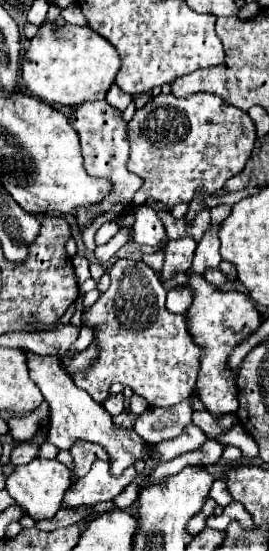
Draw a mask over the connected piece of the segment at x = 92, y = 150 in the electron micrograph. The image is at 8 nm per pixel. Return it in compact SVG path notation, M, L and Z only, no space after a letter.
M92 101L92 103L84 103L80 105L72 117L70 117L72 127L78 131L80 137L80 145L82 145L82 155L84 155L84 169L88 175L94 177L106 177L114 183L114 189L108 193L106 201L102 201L100 205L94 205L90 209L80 209L78 211L78 229L84 231L86 227L90 227L94 223L96 215L108 213L116 203L122 203L122 207L128 207L132 203L132 195L136 193L138 187L142 187L142 177L130 173L126 169L126 161L128 161L128 135L126 135L126 121L122 119L122 113L114 107L110 107L106 101Z

